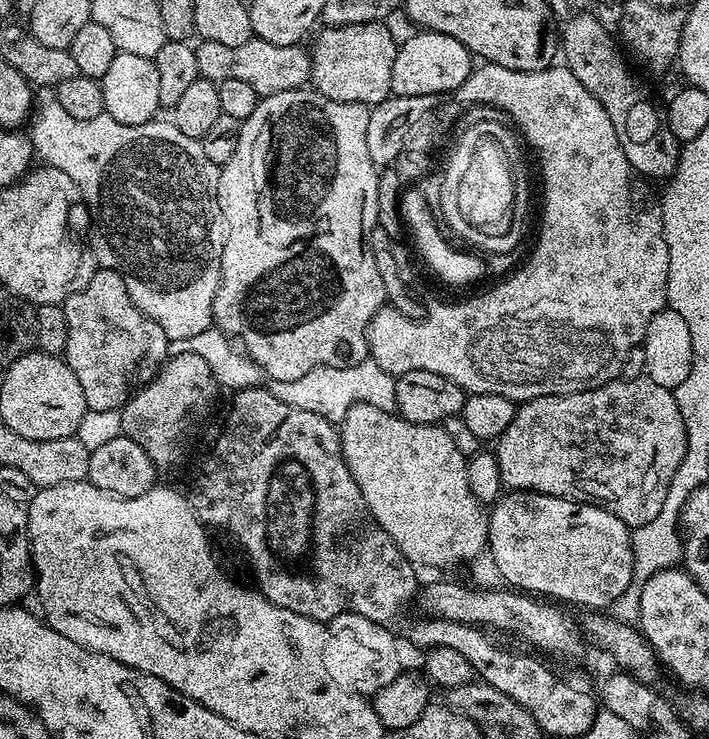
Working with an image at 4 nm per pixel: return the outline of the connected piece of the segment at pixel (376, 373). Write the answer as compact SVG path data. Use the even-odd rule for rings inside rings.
M370 358L352 367L319 364L318 367L312 367L306 374L302 374L300 379L273 380L267 385L267 389L280 402L294 405L296 409L310 410L311 413L326 417L335 424L344 420L352 404L377 406L387 412L393 411L396 407L395 377Z

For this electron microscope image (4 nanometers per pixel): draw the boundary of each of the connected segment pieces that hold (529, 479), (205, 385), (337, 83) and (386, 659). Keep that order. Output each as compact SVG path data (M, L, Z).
M645 374L632 376L629 380L624 379L608 380L602 386L591 388L590 390L582 390L581 392L558 394L557 396L536 396L533 400L523 401L517 407L510 426L506 426L506 430L494 444L494 453L503 487L508 490L522 492L541 492L558 498L577 500L580 504L597 504L598 507L605 508L614 518L622 521L629 530L641 528L650 522L654 522L654 518L658 518L658 514L666 502L666 494L670 490L670 482L686 454L686 426L682 422L682 414L678 410L675 391L664 386L658 386Z
M186 350L180 353L169 355L168 359L160 365L156 377L149 384L136 389L131 398L124 403L124 407L119 409L121 414L121 430L123 436L138 442L142 450L150 458L150 462L157 470L172 468L184 456L184 447L188 444L188 435L192 432L195 424L200 424L212 412L212 407L216 404L216 392L218 385L210 366L199 354L190 354Z
M384 22L337 28L324 26L321 29L310 47L310 80L315 91L343 104L365 106L377 104L393 95L391 75L398 45Z
M343 612L327 621L328 645L324 651L326 670L334 682L356 696L371 697L376 689L394 682L402 668L396 661L396 640L385 625L376 623L362 614Z

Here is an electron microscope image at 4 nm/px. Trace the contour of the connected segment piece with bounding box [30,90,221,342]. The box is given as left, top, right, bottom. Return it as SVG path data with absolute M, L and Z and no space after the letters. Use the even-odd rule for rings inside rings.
M44 90L48 92L39 93L38 100L40 100L44 105L40 108L40 117L37 118L36 121L33 119L31 121L32 124L32 132L30 131L30 139L32 142L33 149L38 153L39 159L40 156L45 165L50 168L57 168L58 170L62 170L62 174L70 174L70 178L74 178L74 182L79 185L80 193L84 196L84 204L88 208L88 214L90 217L90 228L91 228L91 236L90 236L90 248L91 251L96 253L96 263L99 267L102 268L113 268L114 271L118 272L123 280L126 282L126 290L130 294L130 298L134 302L134 306L138 306L138 310L142 310L142 314L146 314L150 318L154 318L154 322L158 322L158 326L162 326L162 330L165 334L168 335L169 341L176 342L176 340L180 340L180 342L187 342L190 338L194 338L194 334L202 334L207 328L213 327L214 321L212 318L212 303L214 302L214 294L218 290L218 286L220 285L220 244L218 243L218 236L215 236L216 232L216 224L218 228L218 221L221 219L220 207L218 206L218 198L216 197L216 187L218 186L218 182L220 181L220 168L214 162L210 162L210 158L206 158L206 154L202 150L202 146L200 145L200 140L195 140L194 138L190 138L186 134L182 134L182 130L178 130L176 125L169 122L167 119L160 120L161 118L153 118L148 121L147 124L123 124L122 122L118 122L114 118L110 118L109 116L102 115L98 118L90 118L89 120L79 120L78 118L70 118L70 114L66 114L66 110L62 110L62 106L58 106L58 102L56 101L56 93L52 90Z

